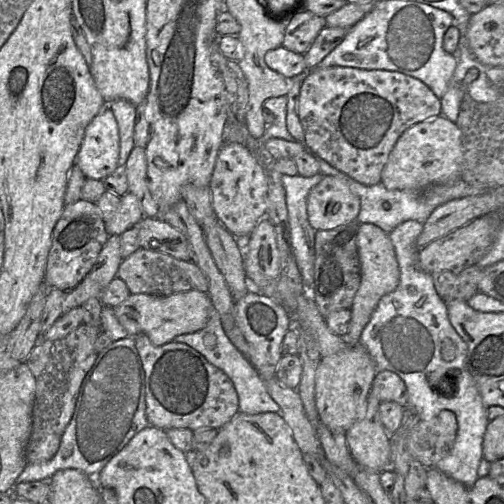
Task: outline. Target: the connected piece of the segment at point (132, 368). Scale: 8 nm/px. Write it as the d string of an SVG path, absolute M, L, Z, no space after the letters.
M128 336L111 342L97 353L93 366L80 386L73 416L62 435L57 453L43 463L27 464L17 477L16 483L49 481L53 474L63 469L77 469L94 478L113 456L147 426L151 425L146 415L145 371L134 337Z

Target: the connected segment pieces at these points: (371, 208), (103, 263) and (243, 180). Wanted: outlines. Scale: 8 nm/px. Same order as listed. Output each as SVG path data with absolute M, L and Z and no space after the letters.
M317 158L320 163L320 173L324 176L334 176L341 181L343 181L350 190L356 194L360 199L360 211L357 216L357 221L359 224L370 223L378 226L380 229L389 234L395 227L399 224L411 220L411 218L423 219L432 207L430 200L422 199L415 195L417 189L406 189L406 190L388 190L382 182L372 185L365 186L345 173L335 169L329 165L326 161Z
M108 236L91 271L77 286L64 291L62 313L82 306L92 297L100 298L108 284L117 276L121 261L120 236Z
M230 142L222 145L209 188L213 210L218 221L237 239L247 239L257 223L267 216L267 172L243 144Z

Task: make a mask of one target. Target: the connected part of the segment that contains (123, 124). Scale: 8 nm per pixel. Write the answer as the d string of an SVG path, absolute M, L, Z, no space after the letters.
M119 99L107 104L113 112L118 124L120 150L119 166L125 165L126 161L135 147L134 126L136 120L136 106L127 100Z

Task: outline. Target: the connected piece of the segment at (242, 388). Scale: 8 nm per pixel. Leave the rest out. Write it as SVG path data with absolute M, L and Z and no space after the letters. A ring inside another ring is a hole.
M212 308L204 328L194 333L178 335L173 341L191 346L201 353L208 362L222 370L231 379L238 395L239 412L249 415L265 412L280 413L280 407L268 393L264 380L260 377L248 359L236 348L226 335L220 316L214 308ZM206 335L214 335L216 337L214 346L208 347L204 344L204 337Z

